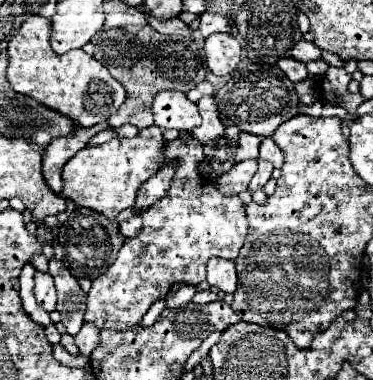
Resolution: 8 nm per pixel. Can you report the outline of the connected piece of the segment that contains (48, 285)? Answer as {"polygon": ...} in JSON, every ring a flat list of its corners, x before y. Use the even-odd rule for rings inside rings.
{"polygon":[[39,271,35,273,35,299,47,313,55,311,57,295,55,295,53,277,49,273,39,273]]}

